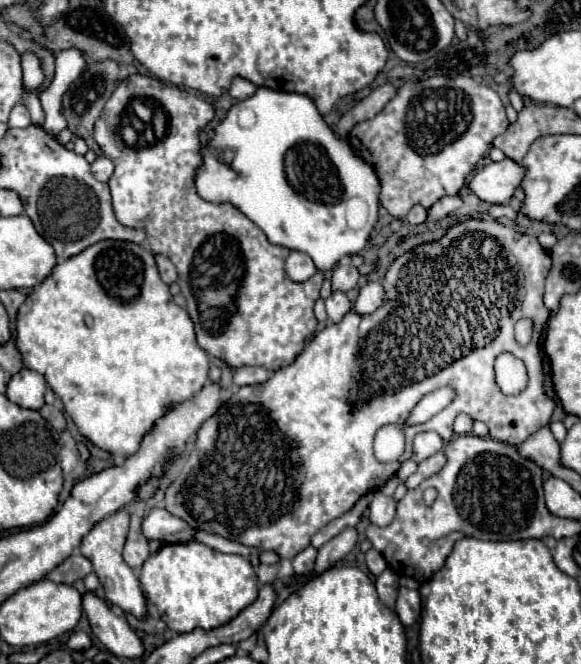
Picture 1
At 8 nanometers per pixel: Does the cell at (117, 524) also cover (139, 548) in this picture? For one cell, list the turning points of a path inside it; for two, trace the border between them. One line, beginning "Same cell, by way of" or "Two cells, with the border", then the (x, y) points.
Two cells, with the border (129, 509), (130, 527), (122, 556), (125, 563), (137, 571)

